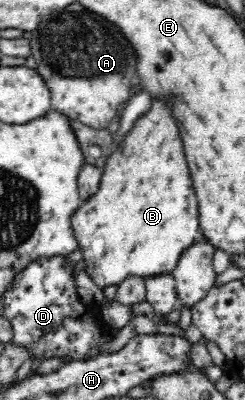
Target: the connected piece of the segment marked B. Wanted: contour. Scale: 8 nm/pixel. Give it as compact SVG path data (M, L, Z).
M153 99L151 109L137 119L135 126L125 135L125 139L117 147L117 151L112 154L104 165L104 172L101 176L97 191L91 194L85 201L74 209L73 215L70 217L70 235L76 241L76 249L83 255L83 263L85 263L84 272L91 278L91 281L100 288L109 287L109 285L119 285L123 283L127 277L143 277L150 278L161 274L171 274L175 269L177 262L186 249L189 249L198 239L200 239L199 225L199 202L193 187L192 178L190 177L190 169L187 167L186 156L184 155L184 147L181 136L178 135L177 124L174 123L173 116L170 115L170 109L166 105L166 101L162 99Z

